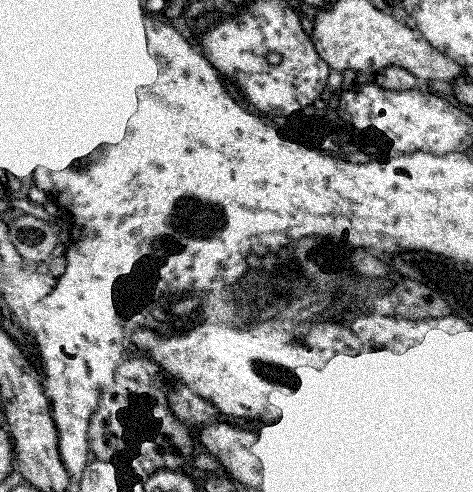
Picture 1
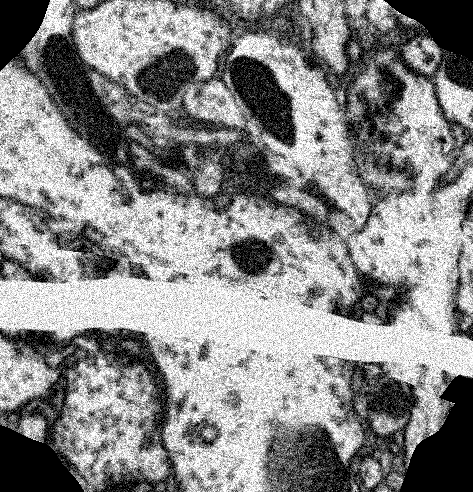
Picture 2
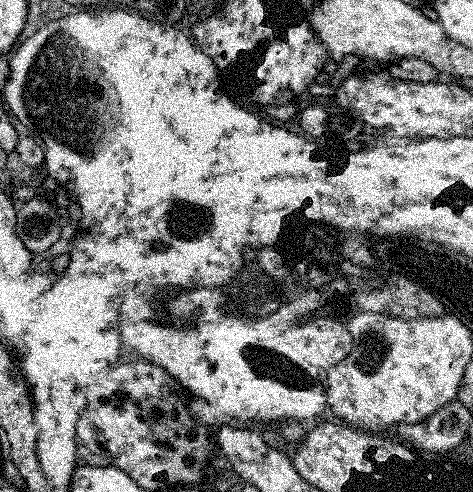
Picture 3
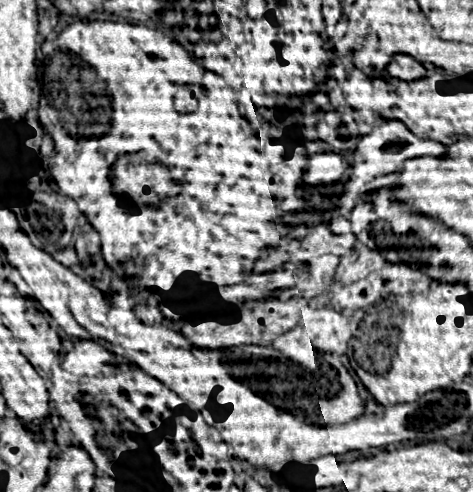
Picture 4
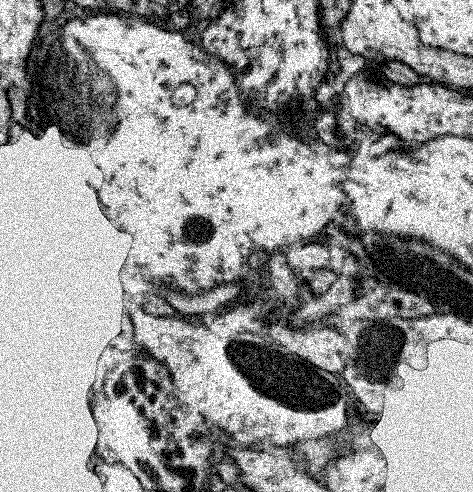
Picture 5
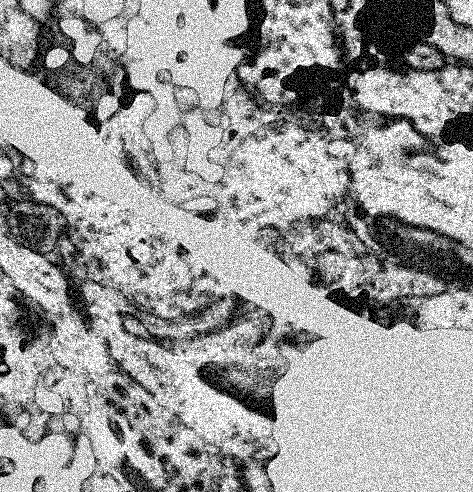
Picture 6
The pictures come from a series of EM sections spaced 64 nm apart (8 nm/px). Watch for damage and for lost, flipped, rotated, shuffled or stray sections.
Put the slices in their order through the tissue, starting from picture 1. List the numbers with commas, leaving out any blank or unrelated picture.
1, 3, 2, 5, 6, 4

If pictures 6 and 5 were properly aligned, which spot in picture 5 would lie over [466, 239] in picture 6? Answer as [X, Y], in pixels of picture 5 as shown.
[456, 251]

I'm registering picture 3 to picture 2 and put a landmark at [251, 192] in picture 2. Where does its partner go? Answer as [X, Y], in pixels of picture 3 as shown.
[232, 273]

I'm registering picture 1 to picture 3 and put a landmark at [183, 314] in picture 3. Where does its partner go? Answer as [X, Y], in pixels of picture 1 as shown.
[177, 315]

